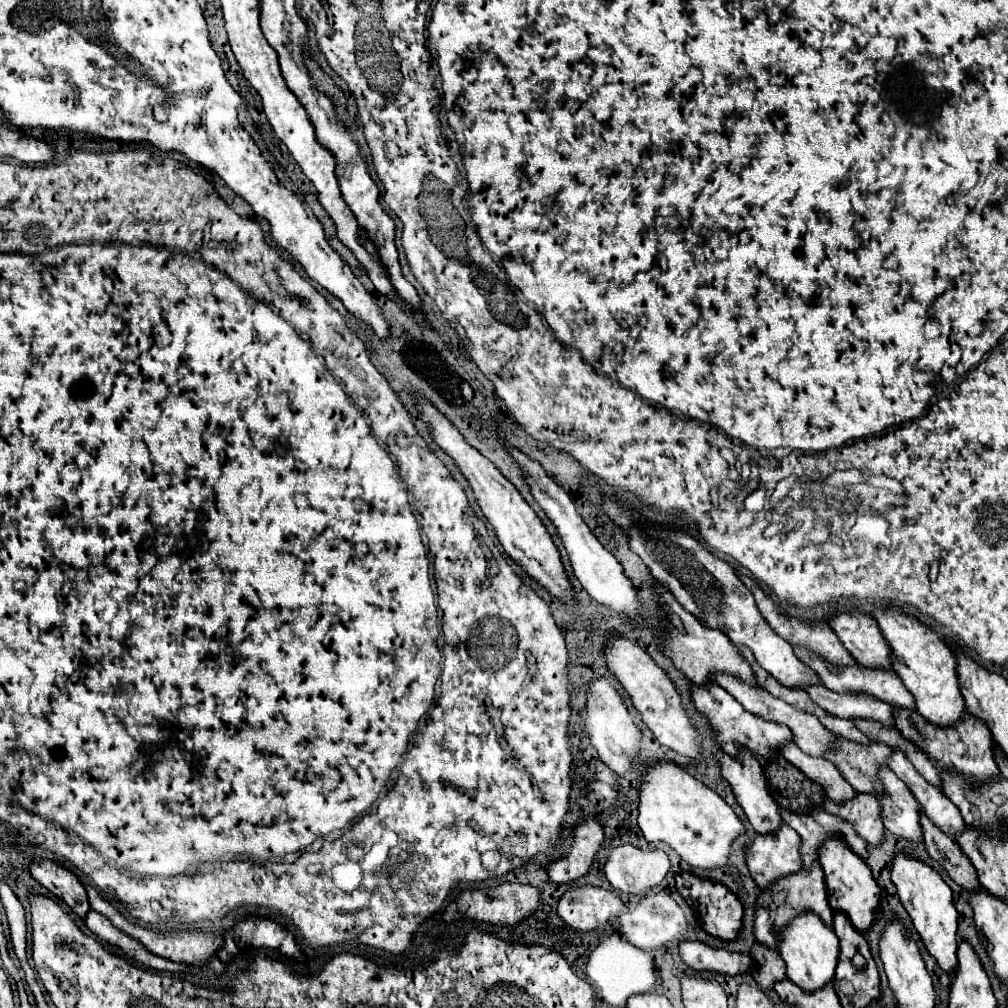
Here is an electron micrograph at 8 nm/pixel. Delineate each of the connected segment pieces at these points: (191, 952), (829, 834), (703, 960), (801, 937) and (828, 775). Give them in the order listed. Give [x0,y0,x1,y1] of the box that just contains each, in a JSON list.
[[85,885,225,967],[781,809,869,869],[679,941,751,975],[779,913,839,993],[783,743,857,803]]

